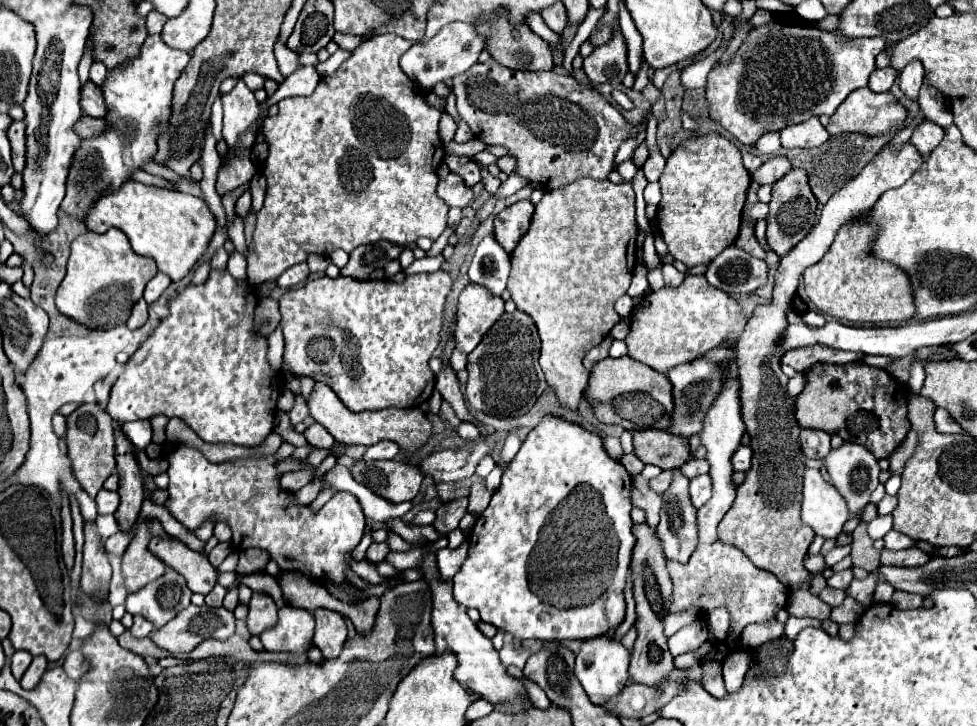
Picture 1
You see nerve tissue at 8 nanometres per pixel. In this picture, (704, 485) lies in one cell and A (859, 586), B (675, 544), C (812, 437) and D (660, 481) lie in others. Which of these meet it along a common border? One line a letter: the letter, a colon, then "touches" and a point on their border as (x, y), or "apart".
A: apart
B: touches (689, 496)
C: apart
D: apart

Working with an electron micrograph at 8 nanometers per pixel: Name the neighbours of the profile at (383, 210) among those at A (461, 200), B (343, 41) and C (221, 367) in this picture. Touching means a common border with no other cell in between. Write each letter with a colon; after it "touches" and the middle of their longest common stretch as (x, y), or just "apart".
A: touches (440, 197)
B: touches (359, 44)
C: touches (251, 284)

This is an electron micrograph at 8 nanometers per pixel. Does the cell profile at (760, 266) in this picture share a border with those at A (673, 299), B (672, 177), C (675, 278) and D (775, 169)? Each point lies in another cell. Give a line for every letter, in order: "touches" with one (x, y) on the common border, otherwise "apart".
A: touches (718, 288)
B: touches (720, 253)
C: apart
D: apart

